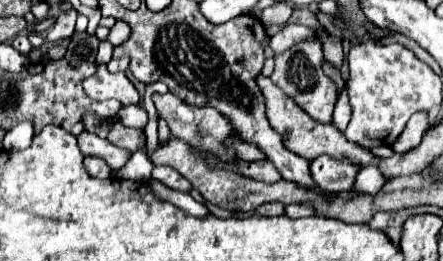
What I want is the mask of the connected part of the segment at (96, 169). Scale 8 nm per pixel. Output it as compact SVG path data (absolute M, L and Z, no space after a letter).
M86 156L86 158L84 158L84 166L86 166L88 174L94 176L94 178L108 178L108 176L110 176L110 166L108 166L102 158Z

